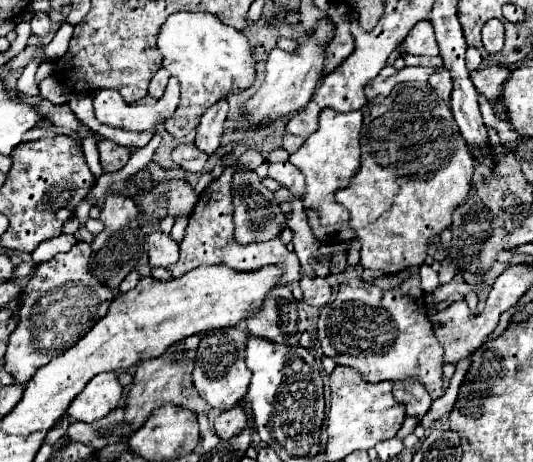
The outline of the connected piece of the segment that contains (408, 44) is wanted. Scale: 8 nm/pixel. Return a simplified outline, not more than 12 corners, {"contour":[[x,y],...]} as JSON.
{"contour":[[428,20],[414,24],[402,42],[404,54],[436,56]]}

